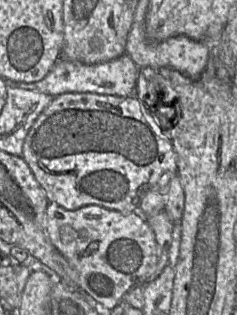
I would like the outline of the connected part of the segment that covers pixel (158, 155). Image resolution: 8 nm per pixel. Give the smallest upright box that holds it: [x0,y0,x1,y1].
[21,93,177,213]

